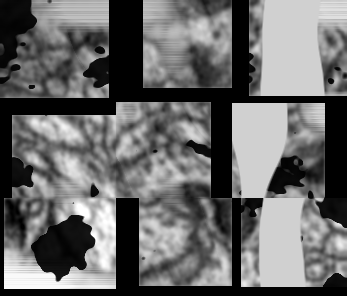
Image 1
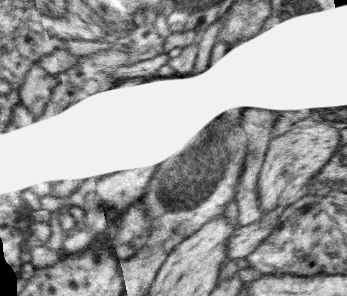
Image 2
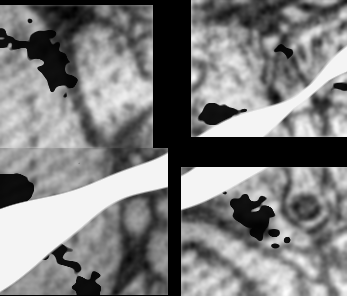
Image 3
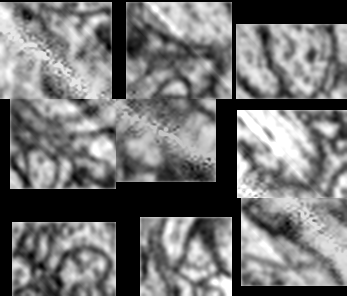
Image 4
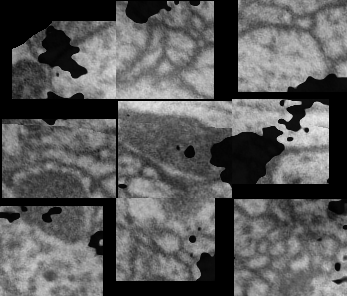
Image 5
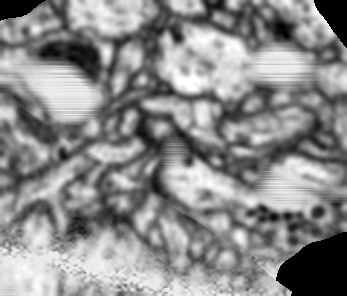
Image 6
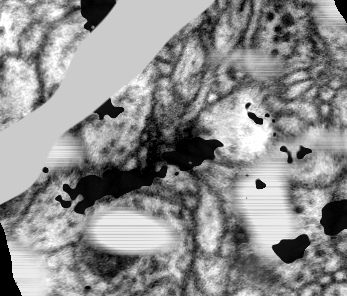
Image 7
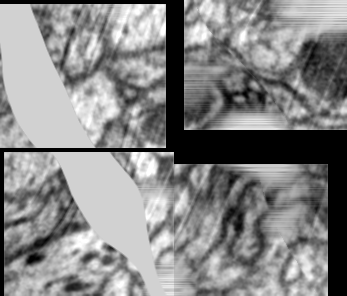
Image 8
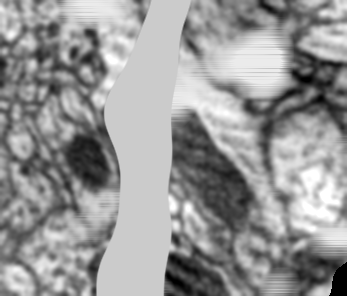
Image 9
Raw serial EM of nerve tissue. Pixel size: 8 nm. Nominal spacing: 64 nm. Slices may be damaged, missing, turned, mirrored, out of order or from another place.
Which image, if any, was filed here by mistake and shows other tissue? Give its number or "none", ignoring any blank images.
3

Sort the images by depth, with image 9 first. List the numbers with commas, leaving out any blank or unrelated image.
9, 5, 2, 8, 4, 6, 7, 1

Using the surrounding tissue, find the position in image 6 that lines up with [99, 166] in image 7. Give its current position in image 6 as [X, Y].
[148, 43]

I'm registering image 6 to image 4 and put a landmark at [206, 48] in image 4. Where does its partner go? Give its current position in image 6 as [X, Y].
[147, 37]

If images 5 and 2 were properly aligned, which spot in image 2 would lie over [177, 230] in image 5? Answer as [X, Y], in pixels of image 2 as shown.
[76, 57]

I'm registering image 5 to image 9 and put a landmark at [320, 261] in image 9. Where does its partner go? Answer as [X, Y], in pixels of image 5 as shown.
[20, 87]

